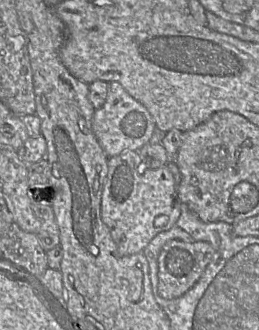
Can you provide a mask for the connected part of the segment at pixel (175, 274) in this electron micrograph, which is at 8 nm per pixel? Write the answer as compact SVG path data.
M170 240L158 256L158 293L167 300L181 297L200 279L214 249L208 242Z

